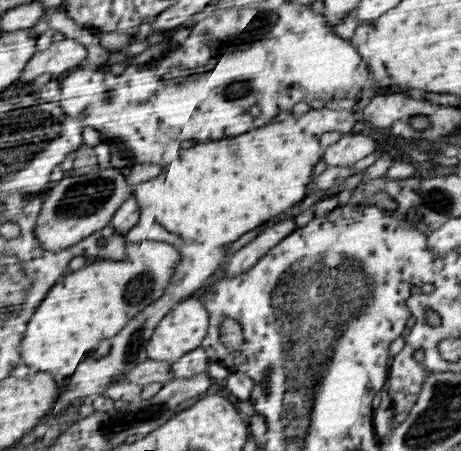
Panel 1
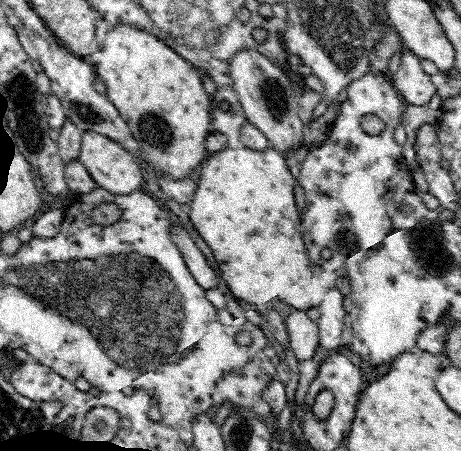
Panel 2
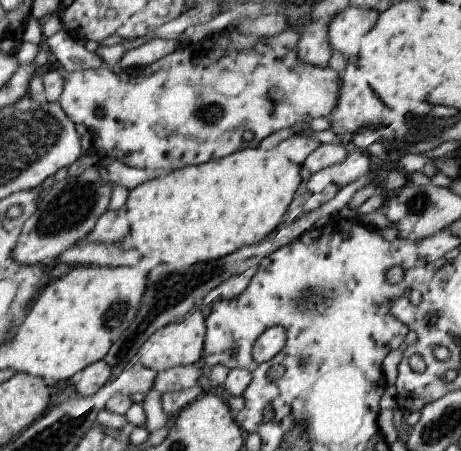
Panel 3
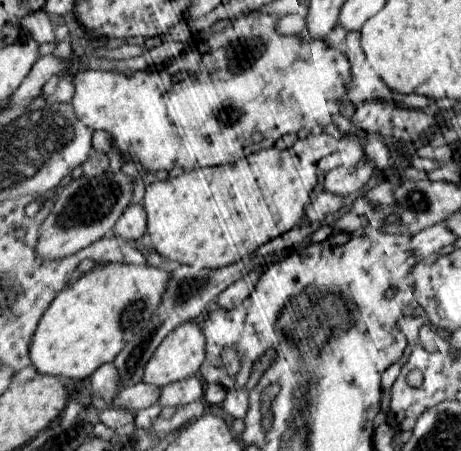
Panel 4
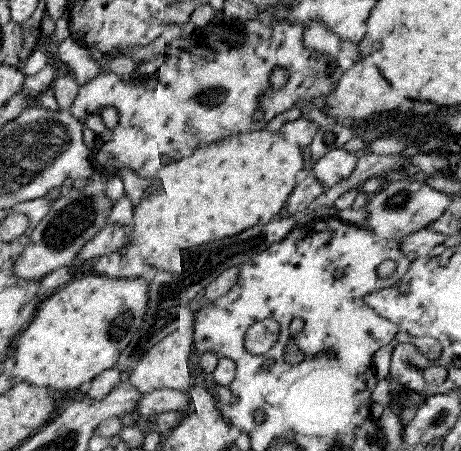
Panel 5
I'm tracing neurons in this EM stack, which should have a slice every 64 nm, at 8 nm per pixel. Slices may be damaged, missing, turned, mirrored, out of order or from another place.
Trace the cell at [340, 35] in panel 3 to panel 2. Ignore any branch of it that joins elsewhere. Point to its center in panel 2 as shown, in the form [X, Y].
[457, 391]

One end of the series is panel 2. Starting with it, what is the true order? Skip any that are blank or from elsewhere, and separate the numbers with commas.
2, 1, 4, 3, 5

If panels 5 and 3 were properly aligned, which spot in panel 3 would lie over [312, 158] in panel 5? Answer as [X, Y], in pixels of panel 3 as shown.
[305, 178]

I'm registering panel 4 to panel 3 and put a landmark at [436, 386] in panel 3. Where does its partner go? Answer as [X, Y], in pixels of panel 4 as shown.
[433, 404]

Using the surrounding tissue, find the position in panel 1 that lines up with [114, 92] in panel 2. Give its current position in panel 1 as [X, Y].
[107, 328]

